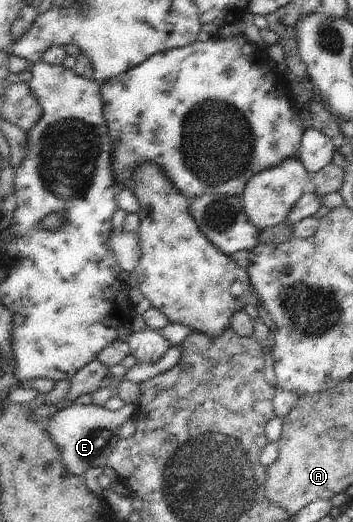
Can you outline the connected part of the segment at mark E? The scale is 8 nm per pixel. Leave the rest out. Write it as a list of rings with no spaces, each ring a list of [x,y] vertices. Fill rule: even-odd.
[[[75,403],[61,410],[47,423],[47,429],[62,451],[62,462],[71,473],[84,476],[97,467],[108,465],[118,443],[122,440],[123,425],[134,418],[139,405],[126,404],[120,410],[109,410],[97,404],[84,405]]]

